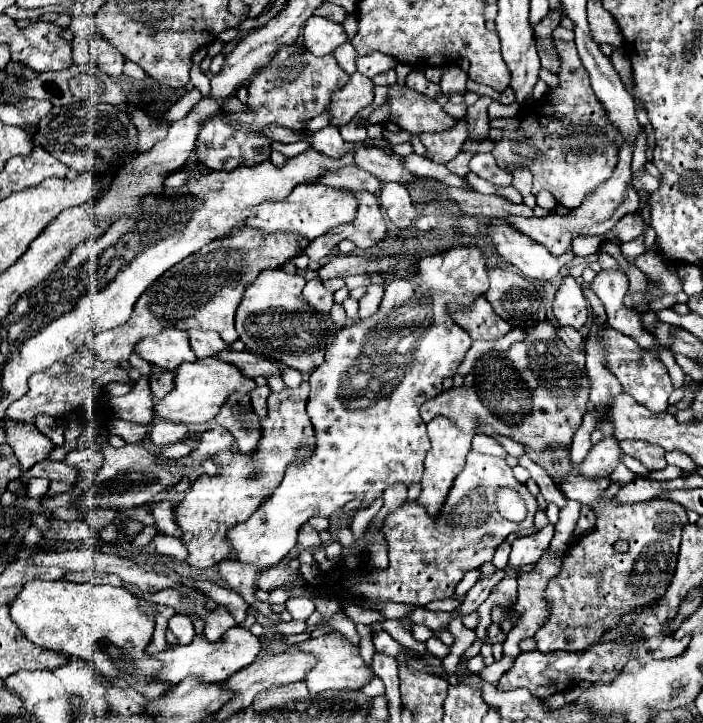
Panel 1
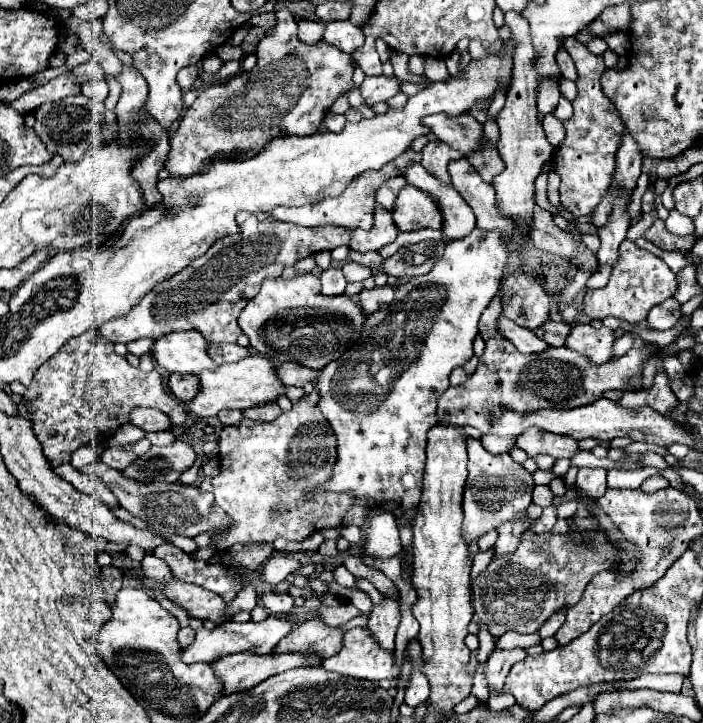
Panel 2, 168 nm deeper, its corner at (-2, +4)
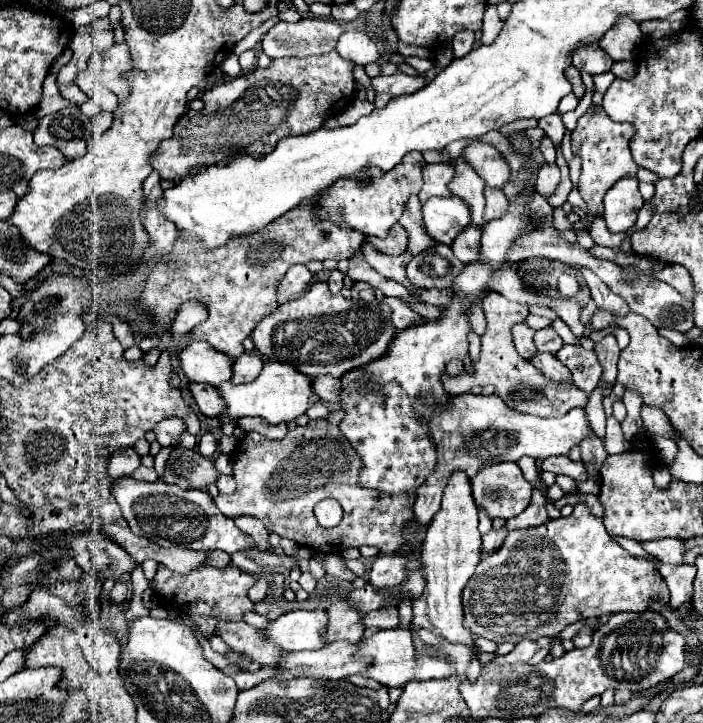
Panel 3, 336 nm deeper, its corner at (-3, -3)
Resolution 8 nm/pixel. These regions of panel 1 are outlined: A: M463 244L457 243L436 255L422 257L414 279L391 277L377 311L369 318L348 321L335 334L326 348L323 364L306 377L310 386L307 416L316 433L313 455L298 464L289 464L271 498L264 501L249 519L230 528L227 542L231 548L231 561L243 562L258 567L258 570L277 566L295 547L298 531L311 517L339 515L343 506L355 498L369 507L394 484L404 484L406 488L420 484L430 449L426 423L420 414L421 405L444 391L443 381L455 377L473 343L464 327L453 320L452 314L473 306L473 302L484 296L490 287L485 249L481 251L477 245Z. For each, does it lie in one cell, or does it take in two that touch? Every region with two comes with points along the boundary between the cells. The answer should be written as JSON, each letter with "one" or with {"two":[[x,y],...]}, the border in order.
{"A":"one"}

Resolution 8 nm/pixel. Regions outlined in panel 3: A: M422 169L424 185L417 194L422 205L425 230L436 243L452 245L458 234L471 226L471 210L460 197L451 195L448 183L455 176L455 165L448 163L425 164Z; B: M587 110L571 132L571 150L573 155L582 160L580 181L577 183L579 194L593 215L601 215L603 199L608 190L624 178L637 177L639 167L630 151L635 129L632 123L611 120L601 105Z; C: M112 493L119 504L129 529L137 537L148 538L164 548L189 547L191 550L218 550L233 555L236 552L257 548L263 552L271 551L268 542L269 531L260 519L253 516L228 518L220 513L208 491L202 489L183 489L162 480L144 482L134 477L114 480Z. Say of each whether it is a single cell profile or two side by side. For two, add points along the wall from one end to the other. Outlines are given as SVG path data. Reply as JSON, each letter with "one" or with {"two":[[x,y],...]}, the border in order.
{"A":{"two":[[451,195],[432,196],[423,203]]},"B":"one","C":{"two":[[234,519],[233,521],[251,537],[252,542],[257,547]]}}

